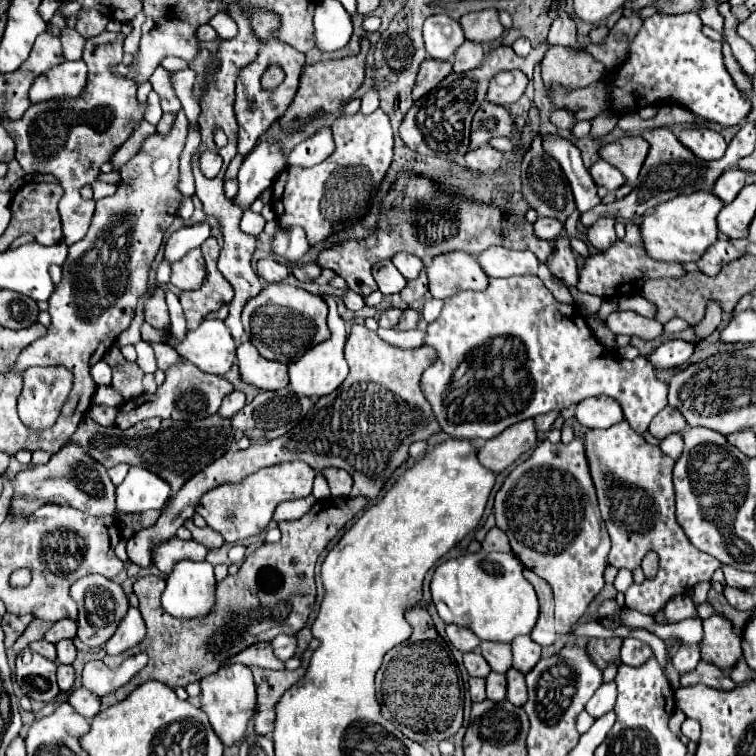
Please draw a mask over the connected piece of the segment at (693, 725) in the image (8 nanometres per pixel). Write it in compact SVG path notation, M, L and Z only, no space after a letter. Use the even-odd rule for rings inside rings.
M685 719L683 725L681 725L681 731L685 737L689 737L689 741L699 741L699 733L701 733L701 727L695 719Z

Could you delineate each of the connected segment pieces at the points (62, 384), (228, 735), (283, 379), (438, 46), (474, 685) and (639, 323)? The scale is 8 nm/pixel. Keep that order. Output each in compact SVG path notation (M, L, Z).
M31 367L23 373L23 395L21 395L21 421L33 423L35 429L47 429L57 421L57 415L73 385L71 371L63 367Z
M223 665L219 671L205 675L201 679L201 709L207 713L213 729L217 731L219 739L225 747L241 741L245 737L247 723L255 711L255 683L249 667L245 665Z
M249 341L237 347L237 361L239 361L241 377L249 385L269 391L277 391L289 385L287 365L277 361L267 361L265 357L259 355L259 351Z
M441 13L441 15L431 15L425 19L423 41L425 41L425 51L429 57L449 61L453 59L453 53L457 51L457 47L463 45L465 35L461 25L455 19Z
M469 679L469 693L471 693L471 701L477 703L477 701L483 701L485 699L485 681L483 679Z
M613 311L607 317L607 327L615 335L637 335L641 339L655 339L663 335L663 325L655 319L647 319L635 311Z

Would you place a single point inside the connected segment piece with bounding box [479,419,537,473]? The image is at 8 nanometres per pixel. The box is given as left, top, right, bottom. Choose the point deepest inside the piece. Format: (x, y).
(498, 453)

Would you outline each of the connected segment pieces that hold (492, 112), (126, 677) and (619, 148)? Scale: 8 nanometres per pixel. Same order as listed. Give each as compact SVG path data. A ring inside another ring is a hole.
M483 103L473 117L471 125L471 149L487 145L493 137L511 135L515 123L505 107L497 107L493 103Z
M139 653L125 659L117 669L109 669L103 661L89 661L83 669L83 687L89 687L99 697L127 685L147 665L147 655Z
M623 137L615 143L603 145L601 157L613 167L617 167L625 175L627 183L635 183L641 165L647 157L647 151L649 151L649 143L643 137Z

